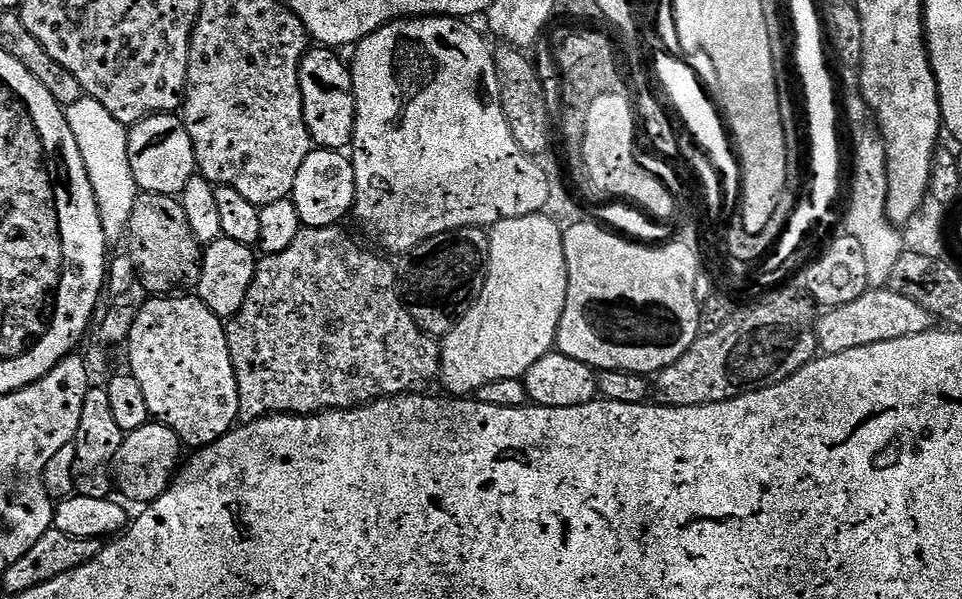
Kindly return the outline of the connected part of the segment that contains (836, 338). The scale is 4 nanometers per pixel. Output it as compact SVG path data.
M869 290L862 298L854 298L854 302L846 302L842 306L825 311L816 322L816 342L821 353L833 356L846 350L854 350L858 346L870 346L874 342L890 342L894 338L906 338L914 334L933 331L934 318L914 298L906 298L891 290Z

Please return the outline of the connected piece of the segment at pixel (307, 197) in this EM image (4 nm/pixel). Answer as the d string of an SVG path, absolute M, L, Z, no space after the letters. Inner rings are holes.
M317 147L308 153L306 162L294 178L290 199L298 210L298 218L305 228L330 228L341 223L344 215L353 211L356 202L354 166L343 151Z

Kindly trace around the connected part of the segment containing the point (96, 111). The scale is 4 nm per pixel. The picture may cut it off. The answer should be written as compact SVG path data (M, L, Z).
M87 94L81 95L78 102L64 108L64 123L74 142L78 142L88 181L94 190L94 202L102 218L102 230L109 241L116 242L119 236L121 239L128 231L130 213L134 211L134 202L138 195L134 170L130 170L128 128L118 122L118 118L114 118L114 114L110 114L110 110L102 106L102 102Z

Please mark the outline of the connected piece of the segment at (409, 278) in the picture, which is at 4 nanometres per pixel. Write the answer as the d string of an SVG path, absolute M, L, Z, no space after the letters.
M459 228L453 232L443 232L424 240L417 248L403 253L399 257L400 264L395 265L396 287L404 308L414 318L414 322L433 338L447 336L449 330L456 325L476 301L477 294L482 290L484 279L488 276L488 259L490 258L489 233L483 228Z

